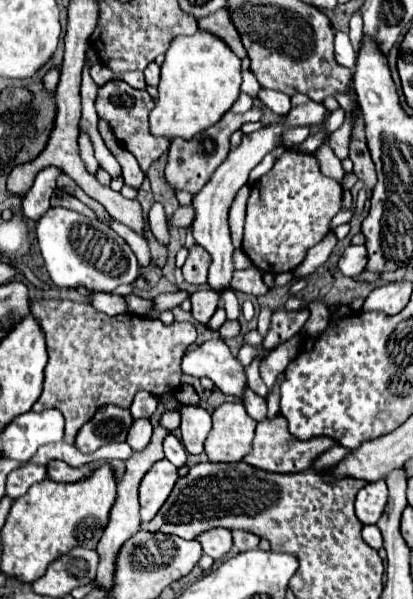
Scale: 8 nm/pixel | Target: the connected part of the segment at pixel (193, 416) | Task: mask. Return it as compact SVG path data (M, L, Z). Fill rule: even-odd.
M178 405L176 409L182 415L182 443L188 453L200 455L204 451L204 439L212 429L210 413L202 407L192 405Z

